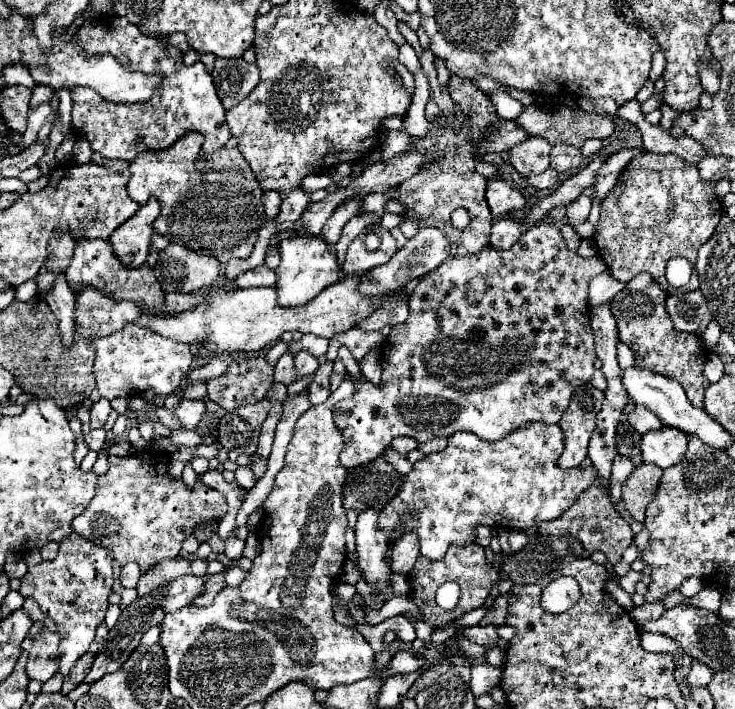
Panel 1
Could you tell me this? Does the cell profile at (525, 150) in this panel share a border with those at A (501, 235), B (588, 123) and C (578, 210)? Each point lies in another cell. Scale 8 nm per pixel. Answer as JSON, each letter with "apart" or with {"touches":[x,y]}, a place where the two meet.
{"A":"apart","B":{"touches":[543,138]},"C":"apart"}

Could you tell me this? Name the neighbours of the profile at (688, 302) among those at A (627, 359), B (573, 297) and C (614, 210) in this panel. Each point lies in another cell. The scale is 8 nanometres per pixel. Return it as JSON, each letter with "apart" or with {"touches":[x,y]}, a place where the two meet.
{"A":"apart","B":"apart","C":{"touches":[676,294]}}

